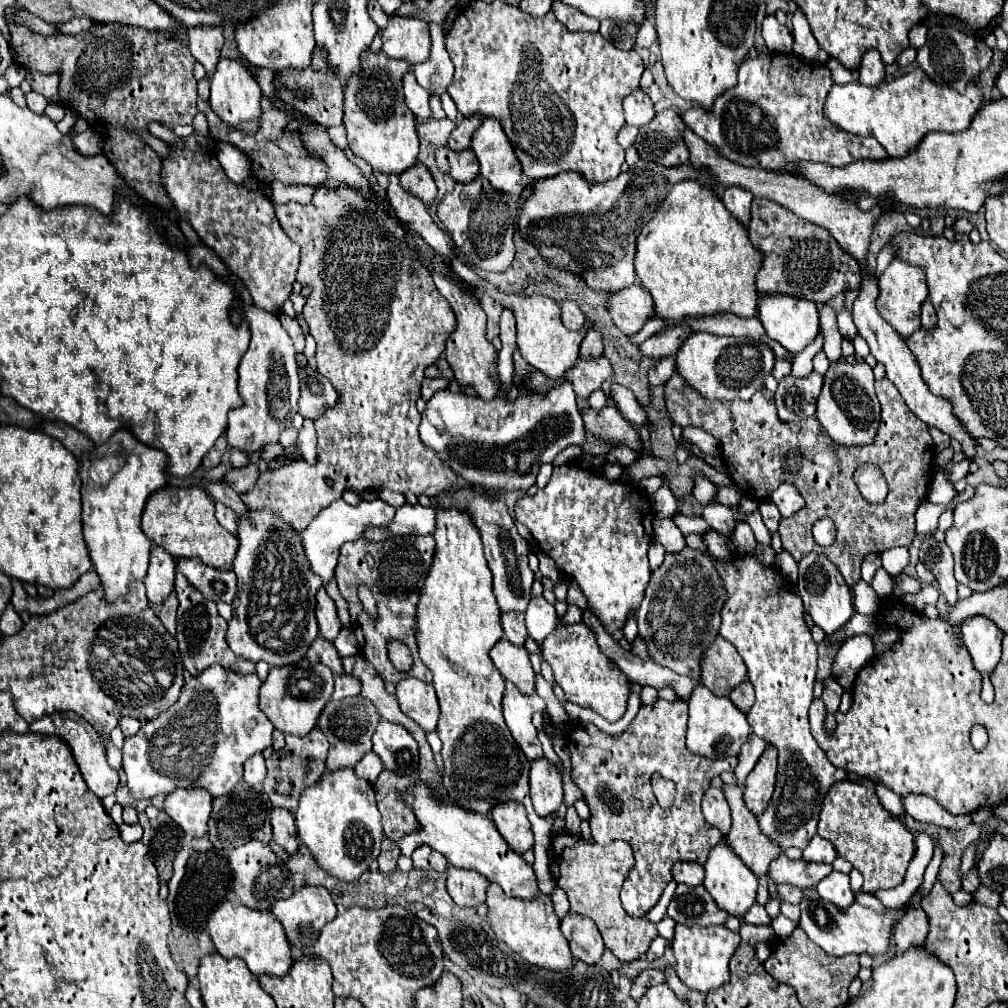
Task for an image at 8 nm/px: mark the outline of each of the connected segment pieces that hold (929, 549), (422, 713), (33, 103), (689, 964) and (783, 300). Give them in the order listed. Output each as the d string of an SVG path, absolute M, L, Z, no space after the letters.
M930 537L920 547L920 561L936 577L938 591L948 599L950 605L954 605L958 599L958 593L956 593L958 583L954 577L954 561L952 561L950 547L946 543L938 543L934 537Z
M402 679L396 685L396 697L406 717L414 719L426 733L436 731L440 711L434 685L418 679Z
M30 91L30 93L26 95L26 103L28 103L28 109L34 111L34 113L44 113L44 109L46 109L46 105L48 105L46 97L40 95L40 93L36 93L36 91Z
M676 925L672 951L676 955L676 973L680 981L700 993L726 985L730 981L728 963L734 957L738 945L740 945L740 935L726 929L724 925L716 925L716 927Z
M764 295L760 299L760 305L758 305L758 319L762 321L768 337L778 341L792 355L800 353L820 333L818 307L812 301L794 299L794 297L788 297L788 295Z

